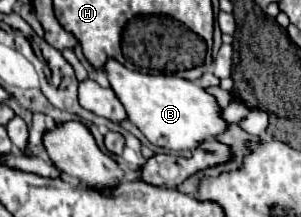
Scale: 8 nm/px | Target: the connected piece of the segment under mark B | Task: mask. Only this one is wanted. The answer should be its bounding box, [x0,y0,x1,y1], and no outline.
[103,59,229,151]

